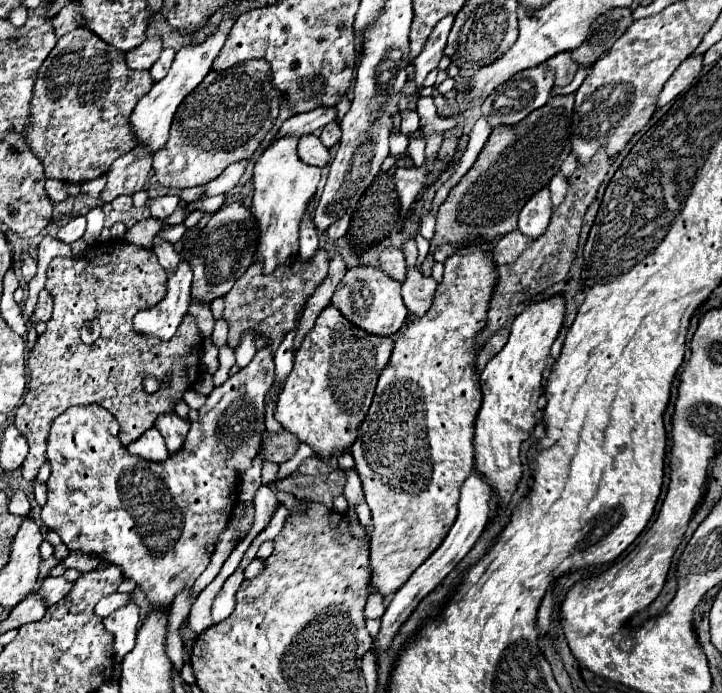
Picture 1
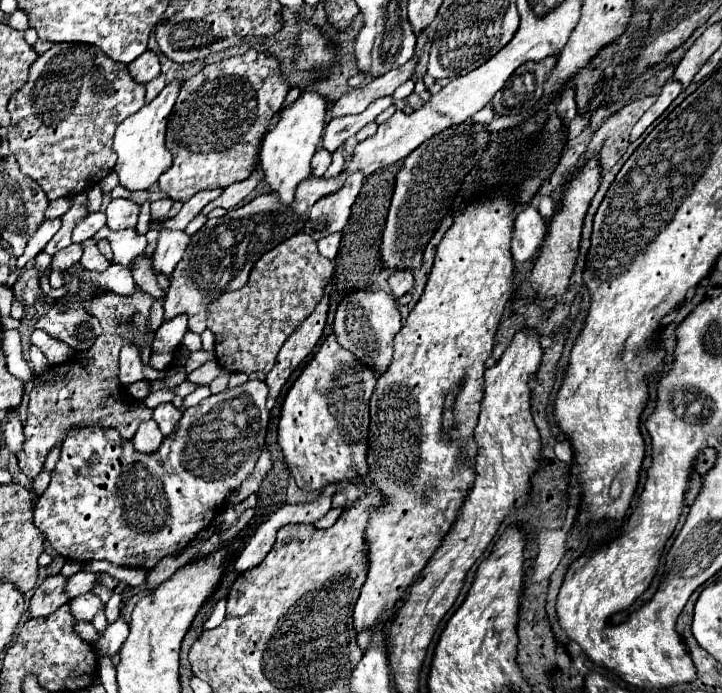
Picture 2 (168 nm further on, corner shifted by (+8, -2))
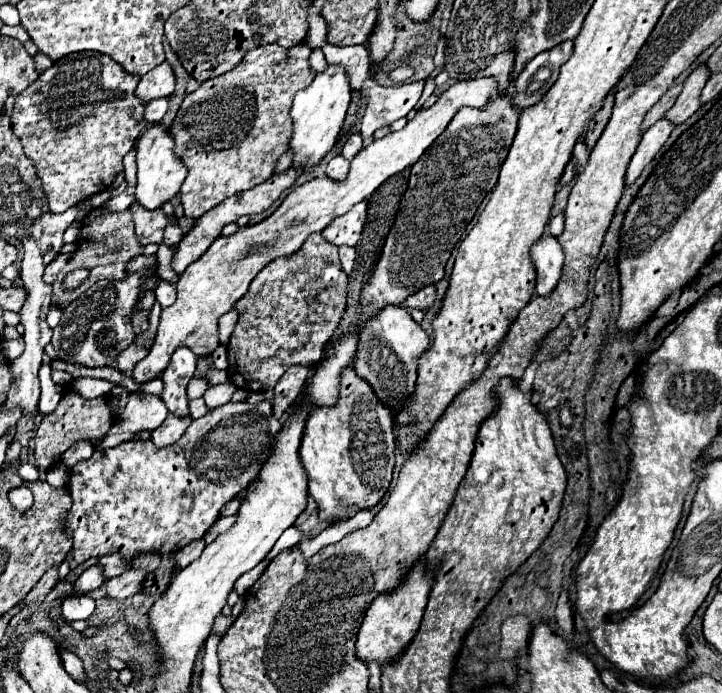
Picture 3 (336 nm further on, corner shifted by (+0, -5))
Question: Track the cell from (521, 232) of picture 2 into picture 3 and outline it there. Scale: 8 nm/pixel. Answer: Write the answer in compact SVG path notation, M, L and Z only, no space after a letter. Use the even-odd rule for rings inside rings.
M544 234L538 242L534 242L530 254L536 268L536 294L544 296L552 292L556 288L556 282L560 280L560 270L564 262L562 246L552 234Z

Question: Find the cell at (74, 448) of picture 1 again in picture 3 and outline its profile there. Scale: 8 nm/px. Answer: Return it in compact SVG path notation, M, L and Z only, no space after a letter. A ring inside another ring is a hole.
M244 400L212 408L206 416L192 420L184 436L168 448L156 448L152 440L132 440L114 448L94 450L88 460L78 462L70 470L68 480L72 506L66 516L62 516L62 530L72 538L74 562L84 564L90 558L114 552L126 560L132 560L142 552L174 554L188 542L200 540L220 518L220 508L256 478L264 462L270 458L274 438L280 430L282 424L272 416L272 404L268 400L258 404Z

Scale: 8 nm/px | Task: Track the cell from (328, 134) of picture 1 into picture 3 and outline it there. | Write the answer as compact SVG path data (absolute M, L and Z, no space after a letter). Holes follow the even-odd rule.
M354 132L354 134L350 134L350 136L346 138L346 142L344 142L344 146L342 146L342 156L344 156L346 160L352 160L352 158L360 152L360 148L362 148L362 136L360 136L358 132Z

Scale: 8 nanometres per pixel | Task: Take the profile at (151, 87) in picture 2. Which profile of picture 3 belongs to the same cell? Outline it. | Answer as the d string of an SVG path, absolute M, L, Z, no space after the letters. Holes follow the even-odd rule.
M156 98L156 100L150 100L150 102L146 104L144 120L146 120L148 124L152 124L152 122L156 122L156 120L162 120L162 116L164 116L166 110L168 110L168 106L170 106L170 98Z

